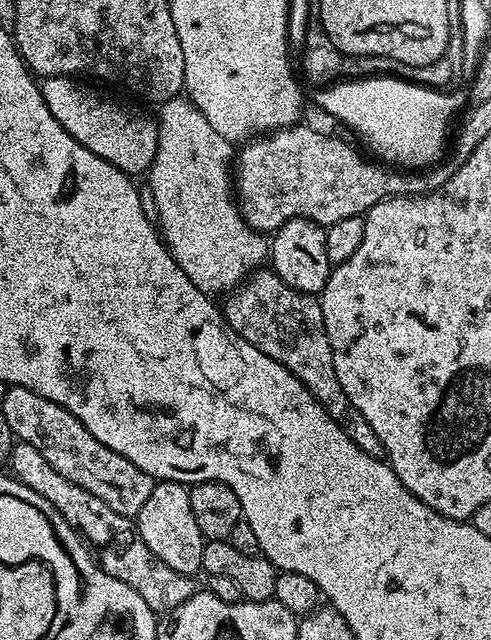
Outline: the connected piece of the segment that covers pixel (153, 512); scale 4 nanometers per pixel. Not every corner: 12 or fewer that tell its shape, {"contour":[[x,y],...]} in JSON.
{"contour":[[156,483],[137,527],[181,574],[203,566],[205,543],[188,485]]}

